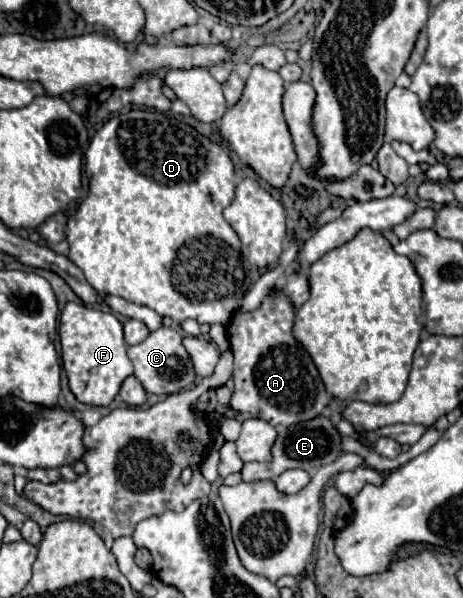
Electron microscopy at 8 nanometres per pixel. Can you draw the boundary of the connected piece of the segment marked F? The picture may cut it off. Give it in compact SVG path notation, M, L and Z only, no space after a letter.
M67 302L59 318L59 340L63 370L77 400L91 406L109 406L117 396L123 380L133 374L121 322L111 312Z

